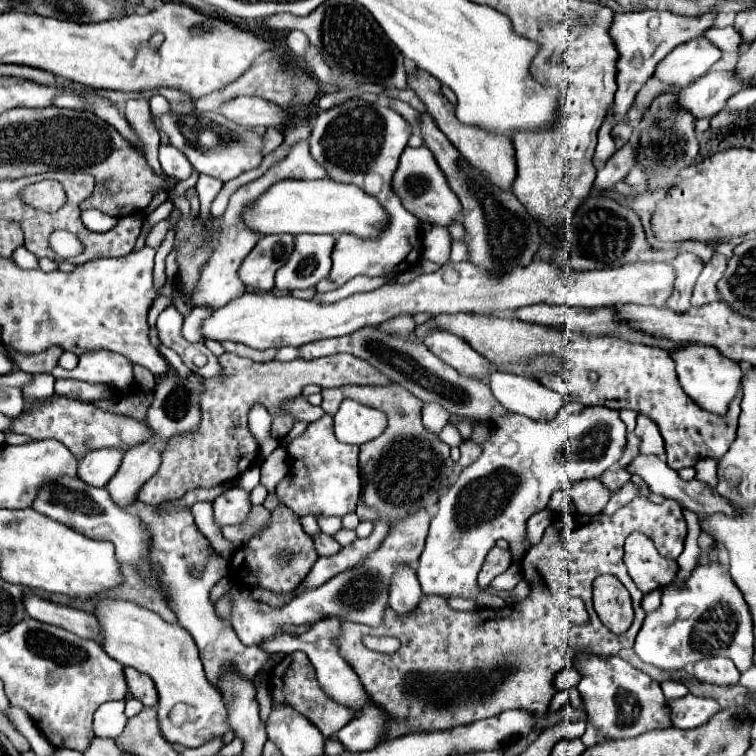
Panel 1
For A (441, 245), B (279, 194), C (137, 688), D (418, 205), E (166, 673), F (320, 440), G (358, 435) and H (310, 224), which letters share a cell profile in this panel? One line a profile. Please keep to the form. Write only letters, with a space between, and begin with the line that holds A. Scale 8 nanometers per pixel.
A
B H
C
D
E
F
G

